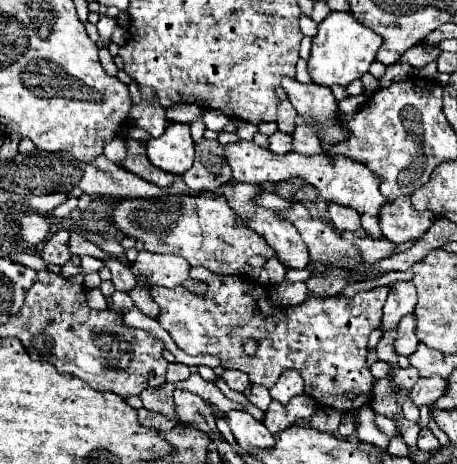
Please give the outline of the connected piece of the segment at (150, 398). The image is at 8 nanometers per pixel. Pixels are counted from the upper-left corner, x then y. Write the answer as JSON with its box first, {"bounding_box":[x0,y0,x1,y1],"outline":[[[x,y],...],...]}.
{"bounding_box":[140,383,178,423],"outline":[[[164,383],[158,389],[144,391],[140,395],[140,399],[144,403],[144,409],[162,413],[168,419],[174,419],[178,423],[178,417],[176,417],[176,411],[174,411],[174,401],[172,401],[172,391],[174,391],[174,385],[170,385],[170,383]]]}

